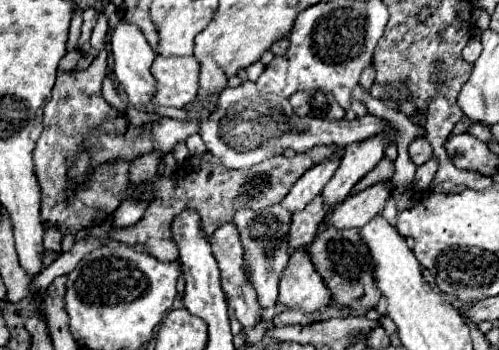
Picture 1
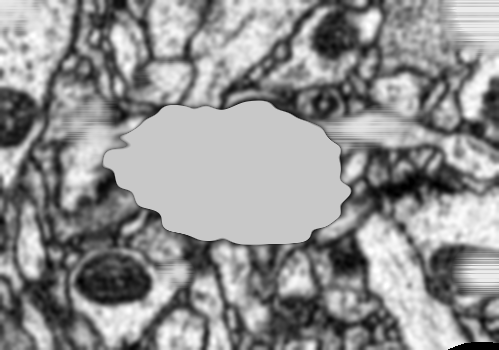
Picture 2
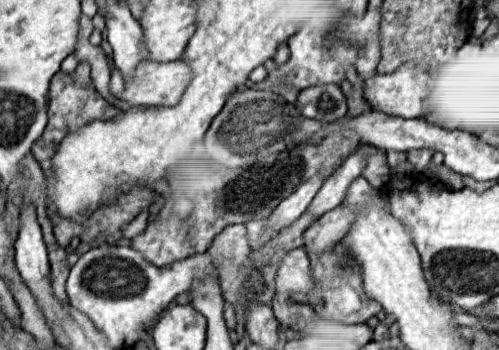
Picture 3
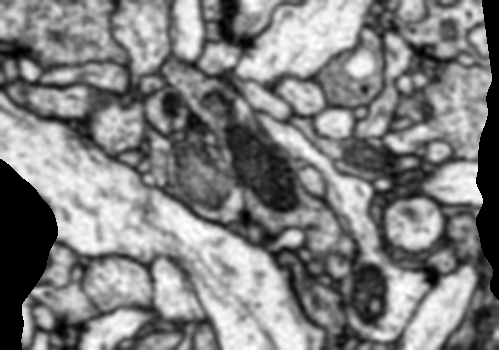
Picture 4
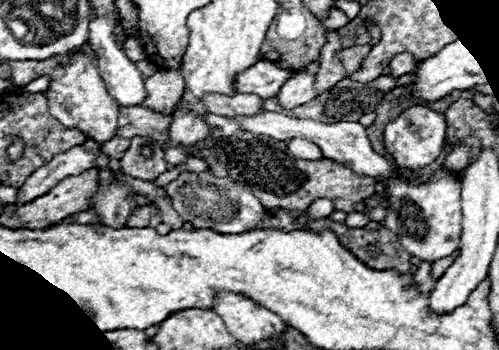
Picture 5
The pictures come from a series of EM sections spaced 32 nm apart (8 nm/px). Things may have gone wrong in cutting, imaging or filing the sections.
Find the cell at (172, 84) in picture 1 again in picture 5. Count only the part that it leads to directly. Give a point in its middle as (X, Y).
(249, 322)

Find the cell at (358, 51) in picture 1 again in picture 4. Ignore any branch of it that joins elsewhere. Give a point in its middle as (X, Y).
(114, 128)

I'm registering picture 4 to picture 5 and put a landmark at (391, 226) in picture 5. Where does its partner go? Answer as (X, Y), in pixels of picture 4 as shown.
(348, 289)

